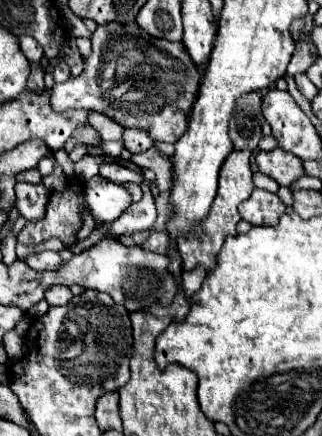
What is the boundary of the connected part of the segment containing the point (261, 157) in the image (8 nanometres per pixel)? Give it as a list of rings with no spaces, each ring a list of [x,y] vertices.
[[[280,148],[270,150],[270,152],[260,150],[256,154],[256,164],[258,164],[260,172],[268,174],[282,186],[290,186],[296,178],[300,178],[304,174],[302,160],[296,158],[294,154],[288,154],[286,150],[280,150]]]

